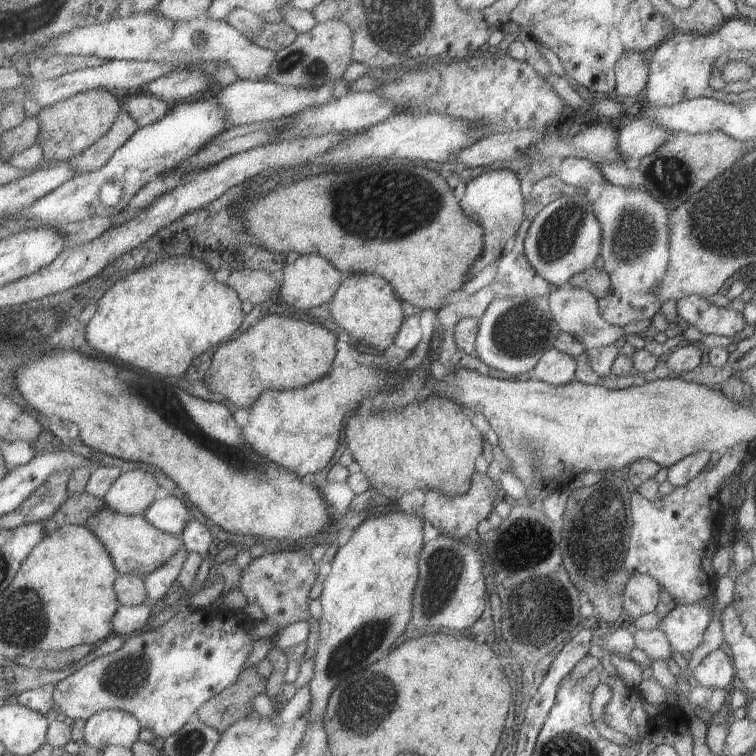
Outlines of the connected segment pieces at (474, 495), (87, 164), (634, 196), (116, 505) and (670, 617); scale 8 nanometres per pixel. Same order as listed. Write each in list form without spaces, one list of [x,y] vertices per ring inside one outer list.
[[[477,472],[473,476],[471,490],[465,496],[447,497],[437,490],[430,490],[426,494],[426,499],[420,508],[420,512],[442,534],[461,539],[467,537],[471,530],[476,530],[483,520],[491,516],[496,504],[502,497],[504,496],[498,482],[493,482],[493,478],[487,476],[487,474]]]
[[[127,110],[122,111],[111,131],[107,132],[107,135],[93,144],[91,148],[87,148],[84,154],[71,159],[69,161],[71,166],[77,170],[77,175],[100,170],[133,138],[140,128],[138,121]]]
[[[605,183],[593,202],[593,216],[601,224],[602,270],[610,280],[613,294],[598,300],[598,312],[608,324],[623,327],[629,322],[651,319],[661,302],[653,288],[667,270],[669,230],[667,208],[643,188],[623,188]]]
[[[143,470],[129,471],[113,484],[109,493],[105,496],[106,505],[113,510],[113,512],[119,512],[119,514],[126,515],[145,515],[145,510],[154,504],[155,502],[155,490],[159,486],[157,485],[157,478],[149,472]]]
[[[705,600],[675,607],[657,622],[656,630],[667,636],[672,652],[680,654],[695,650],[711,621],[711,608]]]

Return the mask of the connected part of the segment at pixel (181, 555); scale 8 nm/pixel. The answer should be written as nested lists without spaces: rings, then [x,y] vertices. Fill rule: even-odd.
[[[183,545],[183,548],[175,556],[171,556],[171,560],[167,564],[163,564],[161,568],[157,568],[155,572],[146,577],[145,584],[149,604],[155,604],[167,596],[169,588],[175,584],[175,580],[181,575],[188,552]]]

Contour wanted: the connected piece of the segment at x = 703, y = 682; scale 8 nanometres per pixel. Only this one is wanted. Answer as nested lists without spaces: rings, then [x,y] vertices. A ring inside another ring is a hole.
[[[721,648],[709,652],[691,674],[697,684],[705,688],[725,688],[734,675],[733,666]]]

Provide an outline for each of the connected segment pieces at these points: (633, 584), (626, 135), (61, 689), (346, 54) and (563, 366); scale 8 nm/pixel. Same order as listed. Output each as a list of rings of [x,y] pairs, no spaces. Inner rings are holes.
[[[646,573],[627,580],[622,596],[622,611],[630,621],[646,613],[653,613],[658,604],[660,585]]]
[[[634,118],[632,122],[617,130],[617,152],[626,160],[640,160],[659,148],[671,132],[659,124],[643,118]]]
[[[222,604],[217,609],[197,610],[185,606],[161,627],[126,637],[117,651],[85,664],[59,681],[54,693],[57,714],[69,721],[82,719],[87,722],[103,710],[125,710],[131,712],[143,728],[153,731],[161,743],[179,732],[196,717],[203,704],[222,694],[245,673],[243,668],[255,648],[255,638],[251,636],[251,632],[258,620],[259,614],[255,608],[233,611]]]
[[[327,20],[317,24],[284,50],[276,52],[271,70],[265,81],[291,88],[319,88],[335,80],[341,80],[353,63],[353,30],[343,20]]]
[[[550,349],[539,358],[532,371],[524,376],[531,376],[535,381],[557,386],[574,381],[575,369],[576,359]]]

